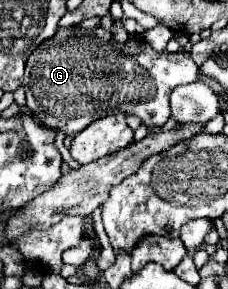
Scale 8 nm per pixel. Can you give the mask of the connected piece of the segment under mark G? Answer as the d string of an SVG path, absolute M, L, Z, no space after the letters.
M68 27L58 29L54 37L44 41L26 61L24 89L26 89L26 107L48 127L62 131L64 135L76 135L80 129L90 125L96 119L106 115L130 113L140 117L146 127L162 127L170 117L170 93L178 85L188 85L198 79L198 65L192 61L190 53L180 49L176 53L158 53L144 39L130 37L126 45L118 43L108 31L100 31L100 37L94 37L92 29Z

